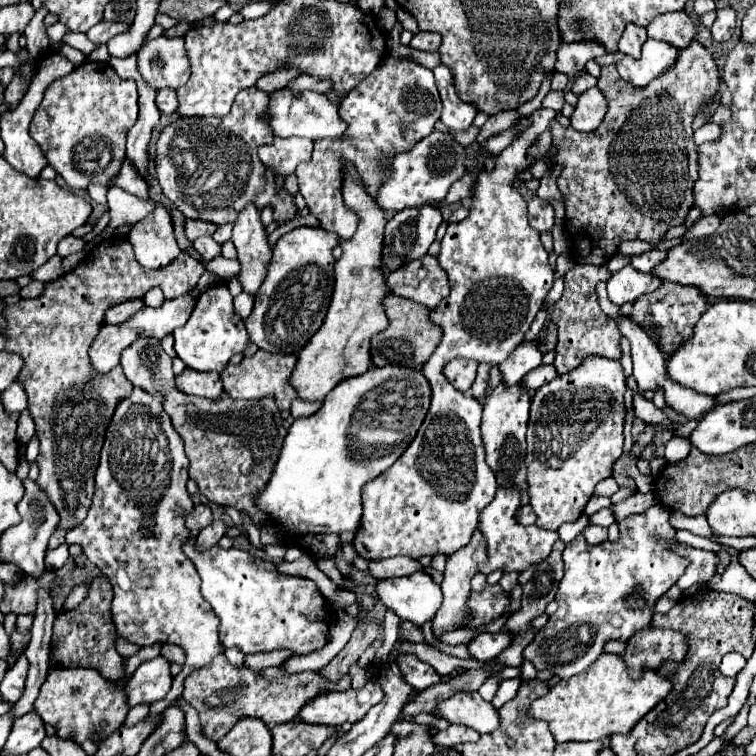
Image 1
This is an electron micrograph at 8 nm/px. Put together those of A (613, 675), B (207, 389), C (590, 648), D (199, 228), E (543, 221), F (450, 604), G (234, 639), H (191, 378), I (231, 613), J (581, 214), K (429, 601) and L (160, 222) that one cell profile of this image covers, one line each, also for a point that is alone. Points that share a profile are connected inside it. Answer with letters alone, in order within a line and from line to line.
A
B H
C
D
E
F
G I
J
K
L

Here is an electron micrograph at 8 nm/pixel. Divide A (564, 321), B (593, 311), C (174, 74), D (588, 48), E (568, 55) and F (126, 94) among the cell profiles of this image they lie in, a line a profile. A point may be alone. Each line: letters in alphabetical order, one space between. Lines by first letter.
A B
C
D E
F

